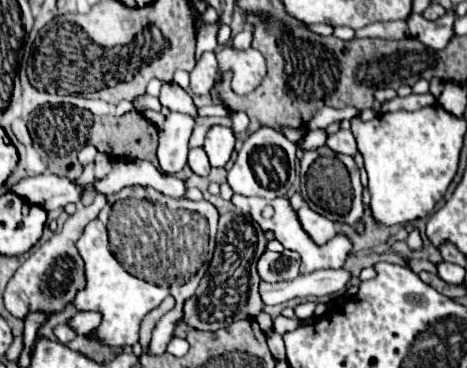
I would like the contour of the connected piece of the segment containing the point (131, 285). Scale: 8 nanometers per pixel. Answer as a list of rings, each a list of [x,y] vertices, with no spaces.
[[[125,187],[117,195],[111,195],[107,207],[103,207],[103,211],[99,213],[99,217],[85,227],[85,233],[77,241],[77,249],[79,249],[81,257],[85,259],[87,285],[85,285],[85,291],[77,293],[77,299],[73,301],[73,305],[79,311],[99,311],[103,315],[101,327],[95,331],[95,335],[99,339],[103,339],[105,343],[109,343],[109,345],[119,345],[119,347],[123,347],[123,345],[135,345],[139,341],[139,323],[141,323],[141,319],[153,307],[157,307],[161,303],[161,299],[165,299],[167,295],[175,297],[175,307],[167,315],[175,315],[175,323],[179,323],[179,319],[181,319],[181,307],[183,307],[185,299],[189,299],[195,293],[201,277],[205,275],[205,271],[197,271],[197,275],[193,275],[193,279],[187,279],[185,283],[177,283],[177,285],[171,285],[171,287],[161,287],[161,285],[137,279],[135,275],[129,275],[121,267],[121,263],[117,263],[115,255],[109,251],[109,235],[105,231],[107,219],[109,219],[109,205],[113,201],[125,199],[129,195],[141,195],[141,197],[147,199],[151,193],[159,195],[153,189],[137,189],[137,187]]]

